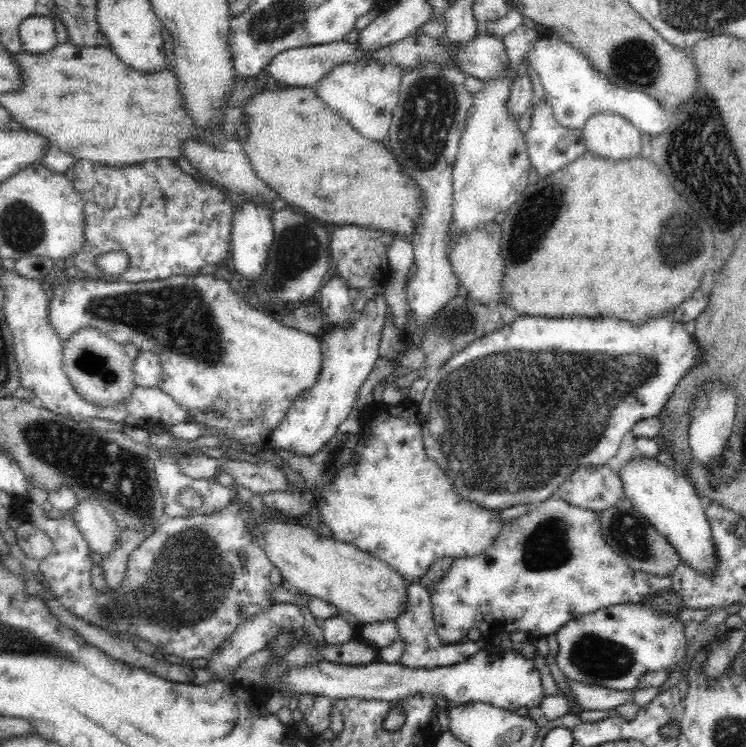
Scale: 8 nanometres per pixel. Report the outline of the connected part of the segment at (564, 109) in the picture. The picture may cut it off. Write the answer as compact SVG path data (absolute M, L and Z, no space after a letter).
M550 34L540 36L528 52L527 60L538 74L544 90L544 100L552 108L557 122L565 128L583 130L586 120L600 112L614 112L654 138L663 134L670 120L660 102L645 92L620 88L608 80L585 56L565 40Z

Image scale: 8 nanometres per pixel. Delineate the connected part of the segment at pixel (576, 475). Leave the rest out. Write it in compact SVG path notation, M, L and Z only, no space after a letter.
M586 465L574 469L558 487L556 497L590 511L604 511L625 498L619 473L606 465Z

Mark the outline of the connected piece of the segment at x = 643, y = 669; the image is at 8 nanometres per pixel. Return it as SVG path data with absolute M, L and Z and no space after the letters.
M616 604L600 611L583 615L569 621L555 632L558 640L558 654L555 657L558 668L570 680L579 680L586 684L594 684L606 688L627 691L636 688L638 680L648 672L667 670L668 676L683 660L687 650L683 623L679 618L661 616L649 606L643 604Z

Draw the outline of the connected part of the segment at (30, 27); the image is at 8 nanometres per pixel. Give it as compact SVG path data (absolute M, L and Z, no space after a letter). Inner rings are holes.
M29 16L19 26L21 50L30 54L42 54L57 45L55 24L50 16Z

